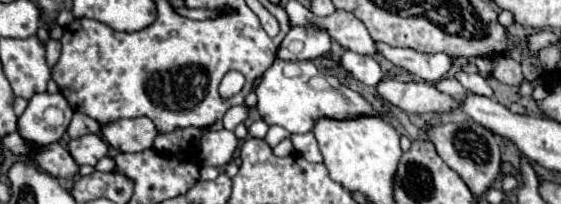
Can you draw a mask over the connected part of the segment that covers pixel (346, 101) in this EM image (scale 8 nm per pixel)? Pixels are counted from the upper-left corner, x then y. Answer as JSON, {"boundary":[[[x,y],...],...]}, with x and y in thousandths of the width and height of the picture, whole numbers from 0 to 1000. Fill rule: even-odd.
{"boundary":[[[494,284],[480,324],[480,343],[472,343],[462,422],[455,431],[458,539],[480,618],[497,608],[497,618],[512,627],[515,647],[544,657],[544,647],[558,637],[558,598],[572,569],[611,588],[611,578],[633,578],[643,559],[672,559],[647,471],[640,471],[626,431],[604,412],[601,382],[594,382],[594,373],[583,382],[579,363],[572,363],[558,304],[526,304],[537,333],[537,363],[529,363],[529,373],[512,373],[504,353],[508,314],[512,304]],[[558,382],[565,382],[565,431],[558,431],[558,412],[554,412]]]}

